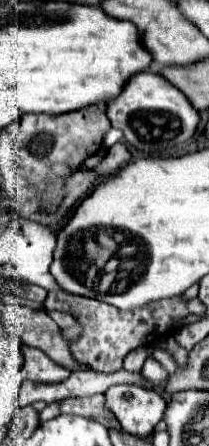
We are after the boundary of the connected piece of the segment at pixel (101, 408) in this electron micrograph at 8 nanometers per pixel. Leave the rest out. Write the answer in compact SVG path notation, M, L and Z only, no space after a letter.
M95 394L95 396L87 396L87 398L67 398L67 400L61 402L61 412L79 414L79 416L97 420L103 426L121 430L121 426L117 422L117 418L113 416L113 412L105 408L105 396L103 394Z

